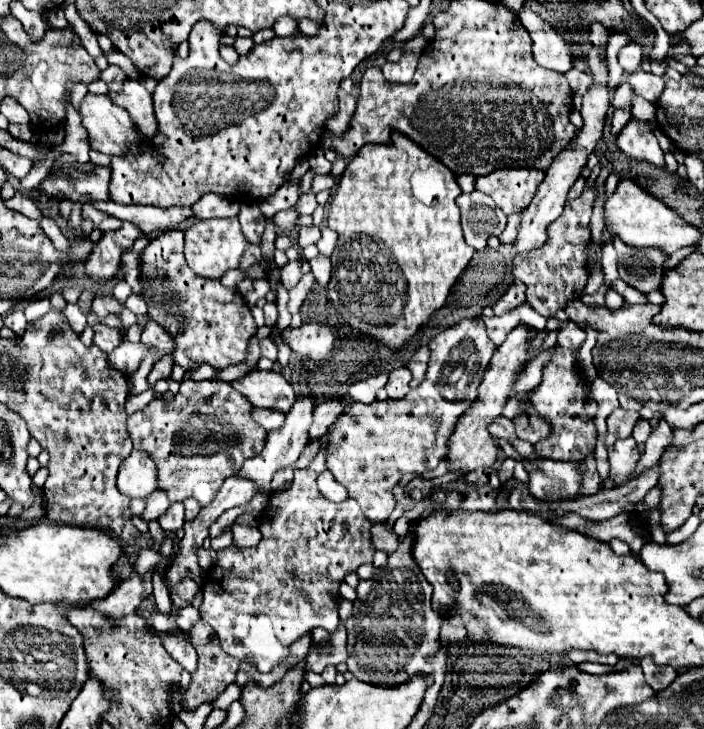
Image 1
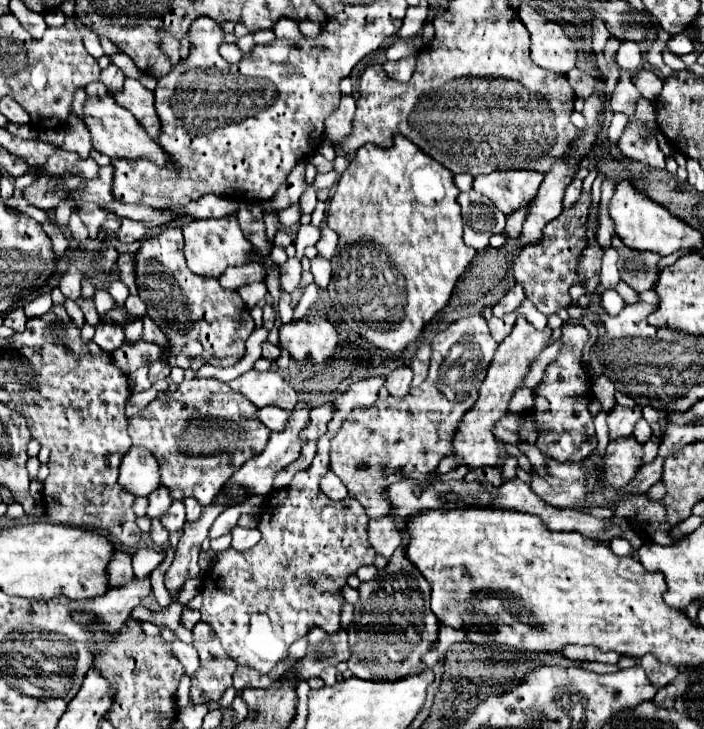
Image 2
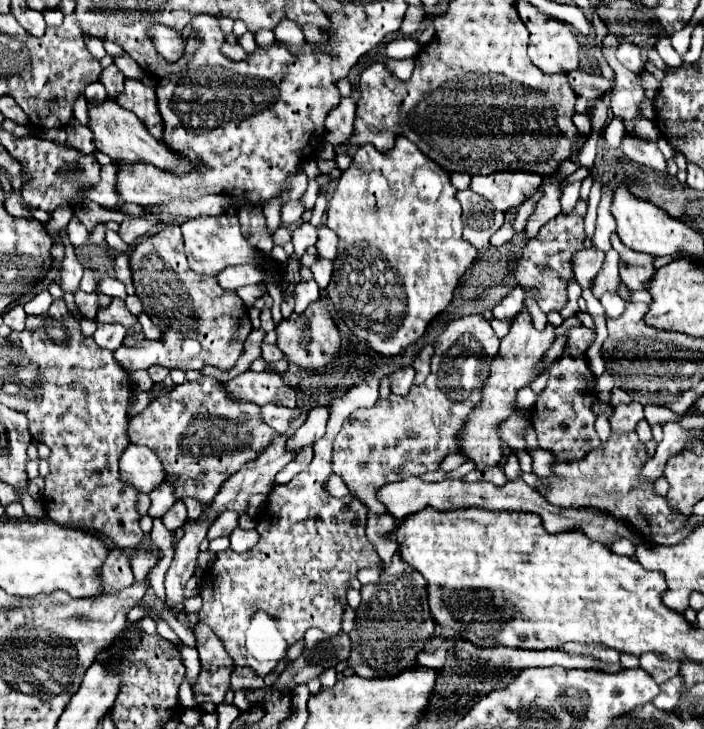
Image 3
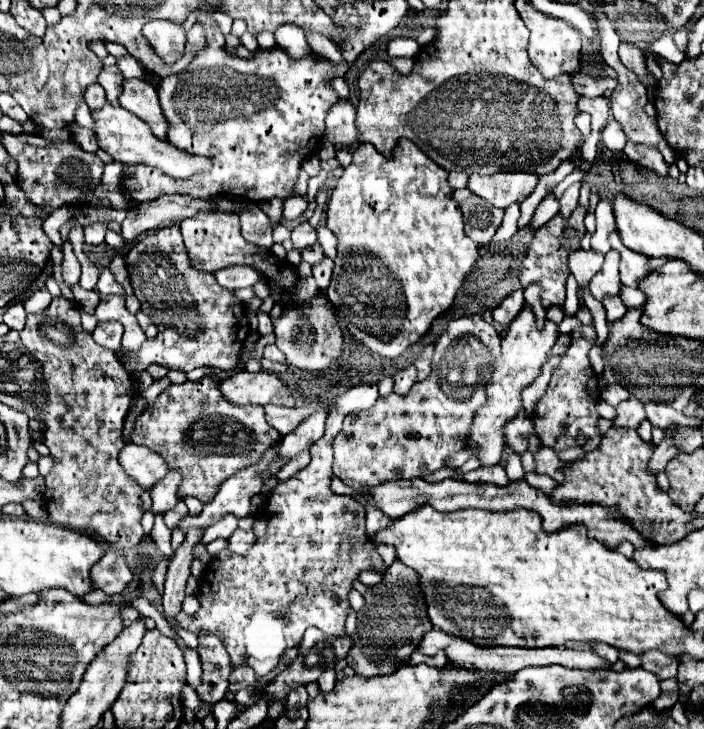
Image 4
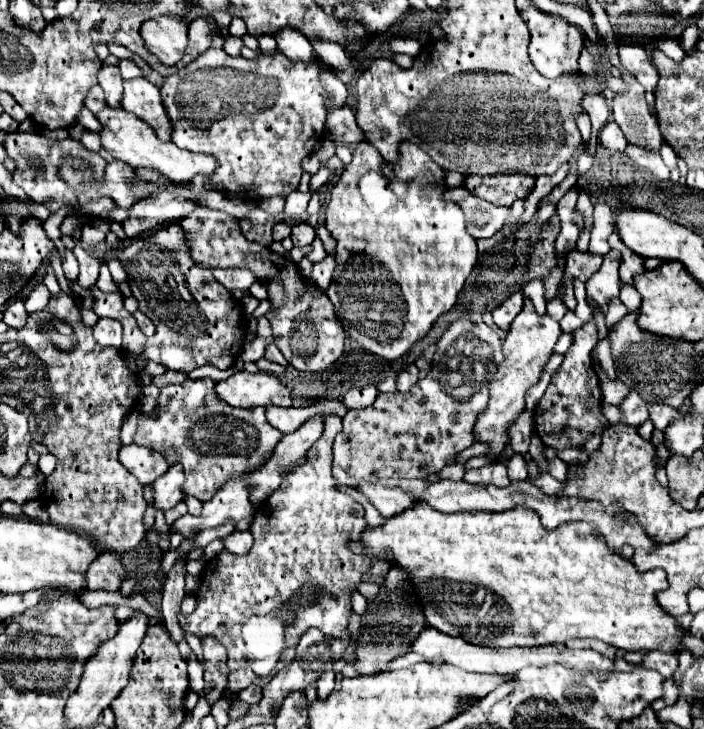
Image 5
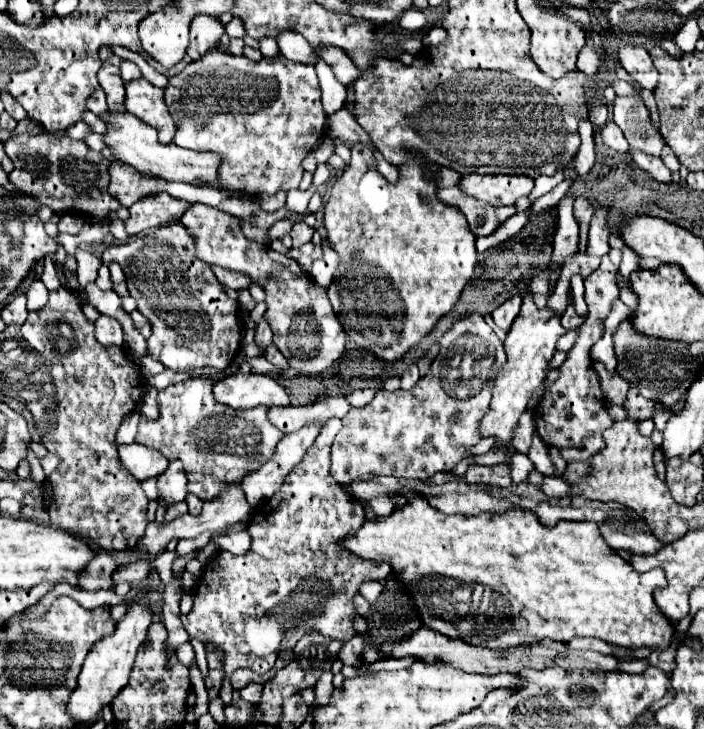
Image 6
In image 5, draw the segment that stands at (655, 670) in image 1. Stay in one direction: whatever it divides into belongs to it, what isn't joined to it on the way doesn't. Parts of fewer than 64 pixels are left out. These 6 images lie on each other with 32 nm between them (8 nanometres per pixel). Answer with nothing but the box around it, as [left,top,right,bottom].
[642,650,676,678]

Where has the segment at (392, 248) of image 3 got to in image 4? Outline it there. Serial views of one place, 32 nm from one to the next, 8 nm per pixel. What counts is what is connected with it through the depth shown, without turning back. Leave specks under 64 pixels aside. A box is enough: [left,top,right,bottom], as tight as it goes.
[326,140,478,358]

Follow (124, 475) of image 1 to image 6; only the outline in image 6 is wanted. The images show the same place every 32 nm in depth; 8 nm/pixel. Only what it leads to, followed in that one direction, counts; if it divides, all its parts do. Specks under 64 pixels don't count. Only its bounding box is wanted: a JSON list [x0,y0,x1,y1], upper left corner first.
[118,442,168,480]

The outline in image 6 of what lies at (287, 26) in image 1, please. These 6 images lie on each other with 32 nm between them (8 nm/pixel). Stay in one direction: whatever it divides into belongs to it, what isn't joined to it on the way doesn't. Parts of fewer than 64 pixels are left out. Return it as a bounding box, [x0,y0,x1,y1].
[278,32,318,64]

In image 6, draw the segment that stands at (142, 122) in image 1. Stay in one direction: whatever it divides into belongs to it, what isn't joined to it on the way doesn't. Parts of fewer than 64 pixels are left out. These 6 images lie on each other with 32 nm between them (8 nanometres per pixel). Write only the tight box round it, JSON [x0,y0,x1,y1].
[126,78,176,144]

